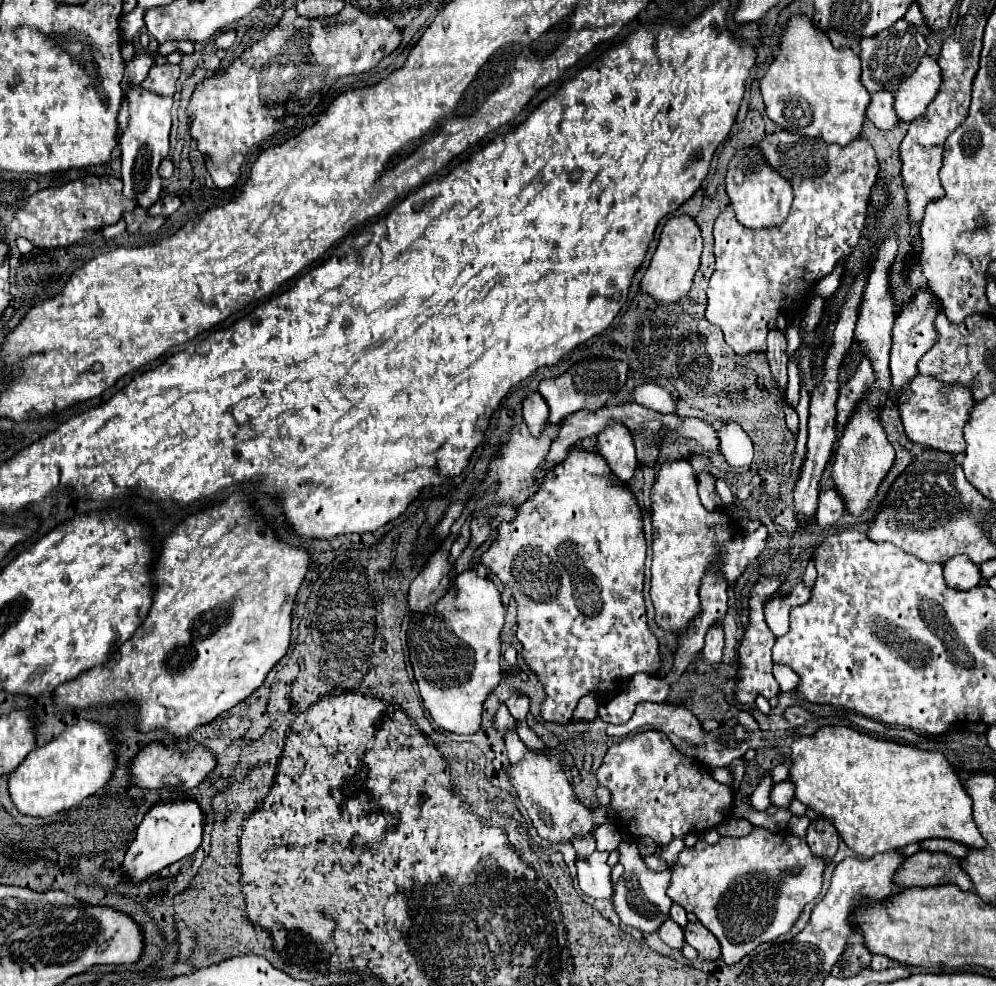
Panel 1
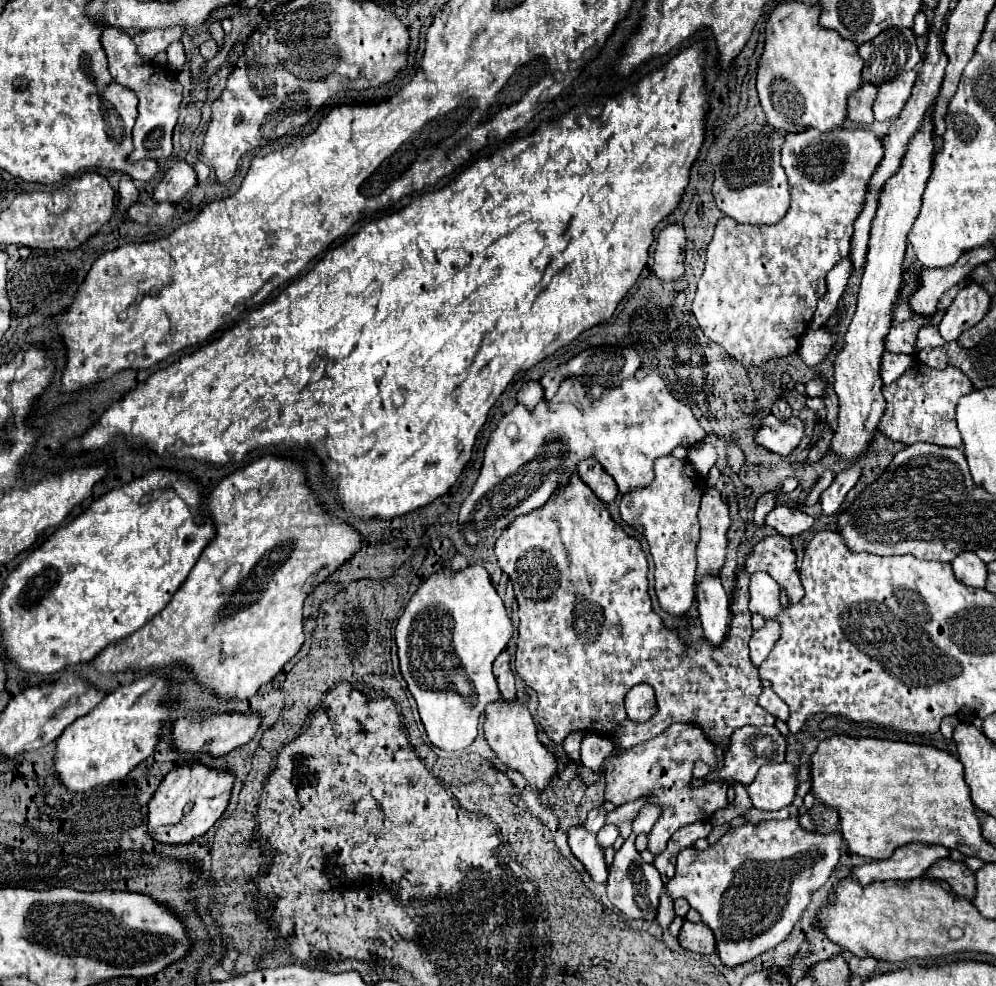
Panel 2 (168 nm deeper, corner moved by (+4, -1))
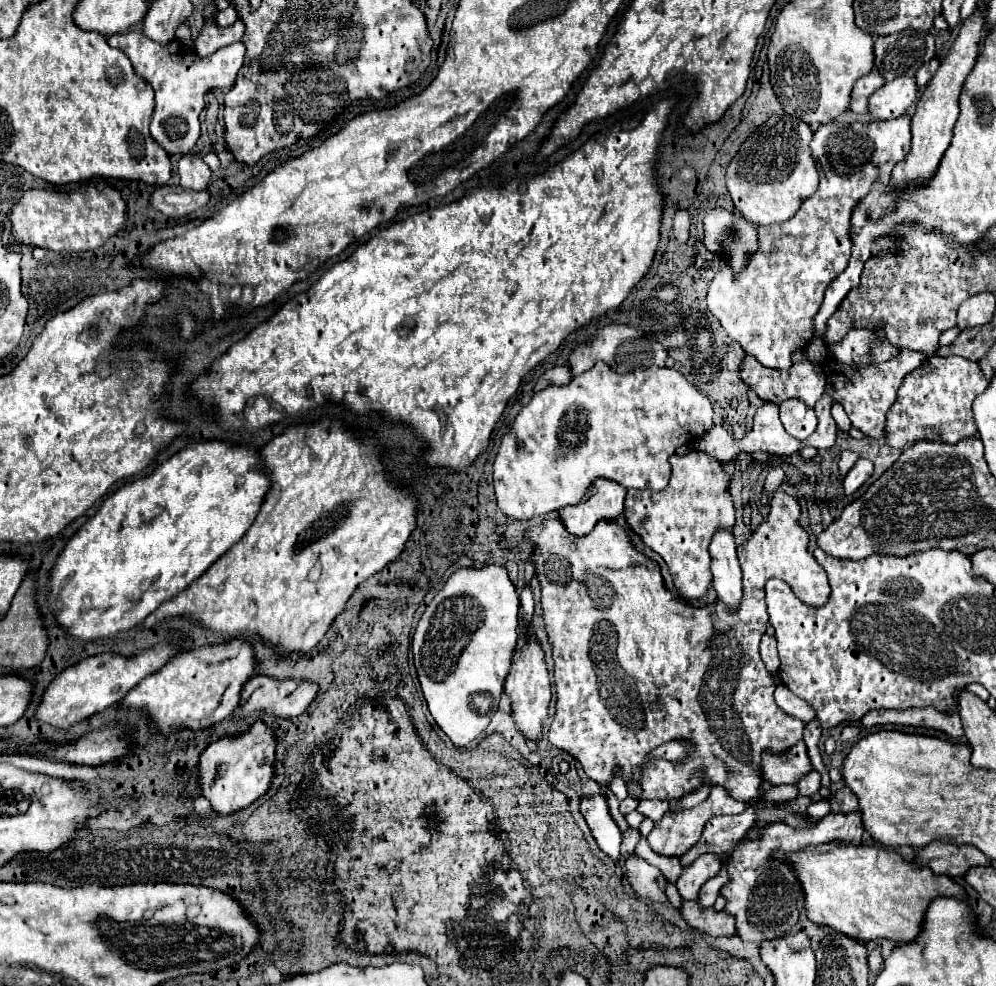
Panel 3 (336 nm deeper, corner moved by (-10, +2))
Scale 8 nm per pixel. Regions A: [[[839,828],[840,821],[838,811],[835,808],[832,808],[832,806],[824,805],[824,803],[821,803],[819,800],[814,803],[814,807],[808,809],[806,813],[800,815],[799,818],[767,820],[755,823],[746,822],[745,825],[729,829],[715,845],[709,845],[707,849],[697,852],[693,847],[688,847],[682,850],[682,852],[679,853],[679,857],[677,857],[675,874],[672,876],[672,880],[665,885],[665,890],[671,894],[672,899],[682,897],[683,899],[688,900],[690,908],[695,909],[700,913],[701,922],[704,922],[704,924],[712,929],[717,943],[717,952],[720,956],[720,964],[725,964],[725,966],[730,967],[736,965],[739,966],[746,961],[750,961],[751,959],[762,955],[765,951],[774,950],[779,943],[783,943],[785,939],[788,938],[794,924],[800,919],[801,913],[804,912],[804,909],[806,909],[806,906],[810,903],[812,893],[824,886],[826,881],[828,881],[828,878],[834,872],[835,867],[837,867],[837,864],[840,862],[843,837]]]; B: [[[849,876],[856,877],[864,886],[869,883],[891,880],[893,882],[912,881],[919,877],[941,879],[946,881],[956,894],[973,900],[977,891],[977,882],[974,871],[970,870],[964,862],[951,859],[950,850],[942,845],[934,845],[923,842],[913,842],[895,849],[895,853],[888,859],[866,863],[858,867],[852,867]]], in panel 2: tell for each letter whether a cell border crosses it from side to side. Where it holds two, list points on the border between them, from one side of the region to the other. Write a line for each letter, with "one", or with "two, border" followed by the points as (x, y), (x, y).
A: two, border (799, 818), (799, 824), (813, 832), (824, 833), (835, 829), (838, 830)
B: two, border (950, 858), (938, 860), (925, 873), (926, 875)

